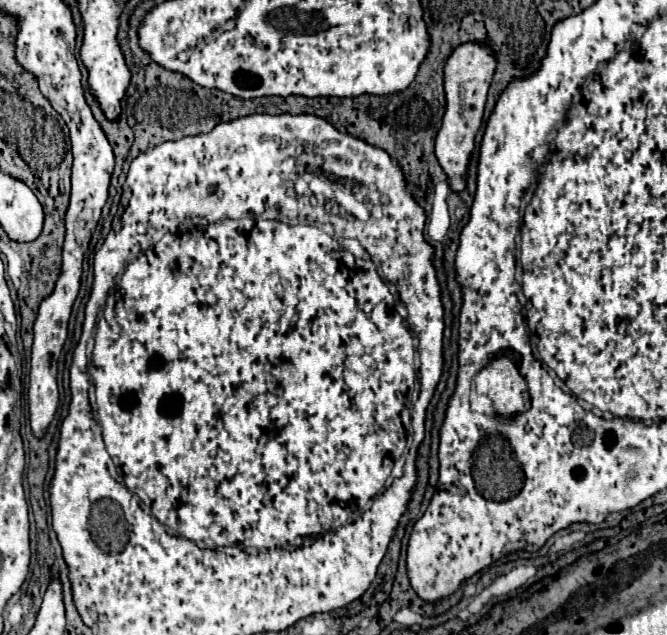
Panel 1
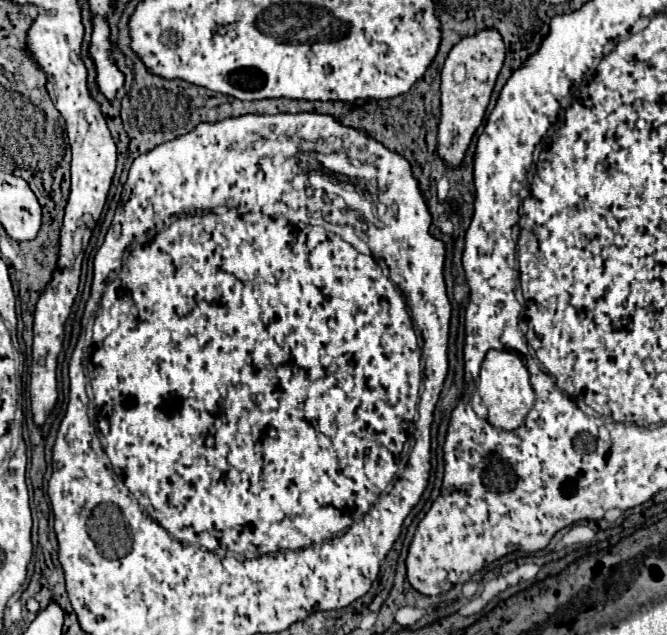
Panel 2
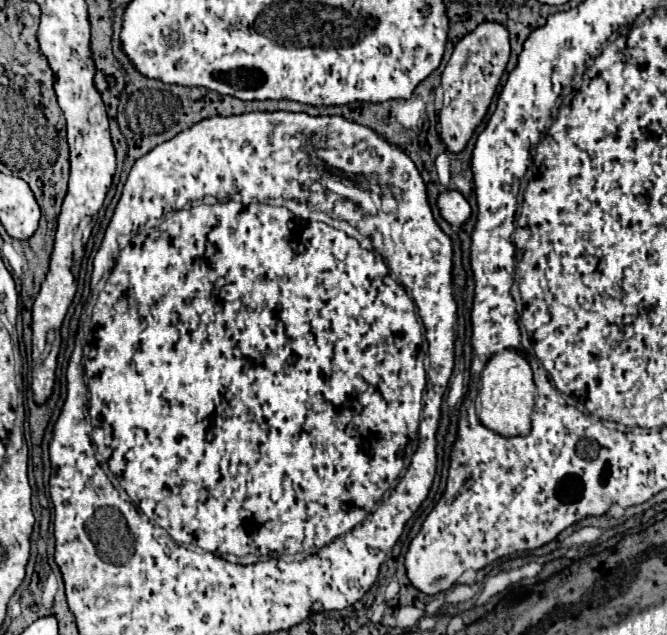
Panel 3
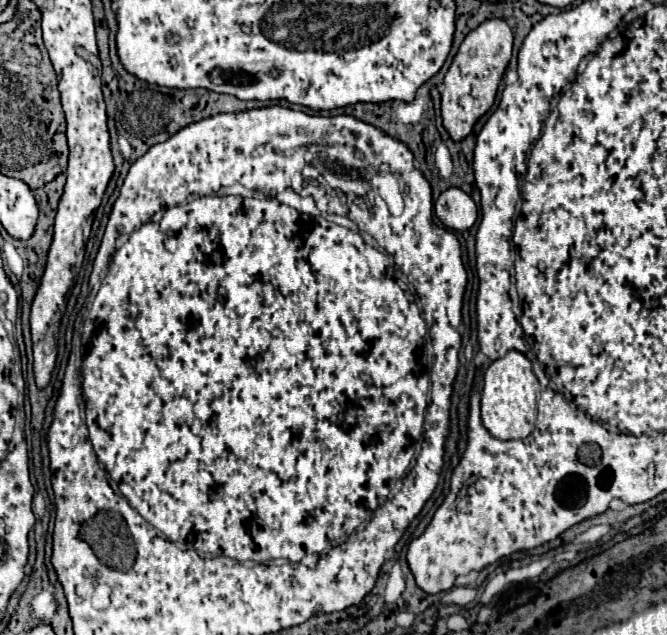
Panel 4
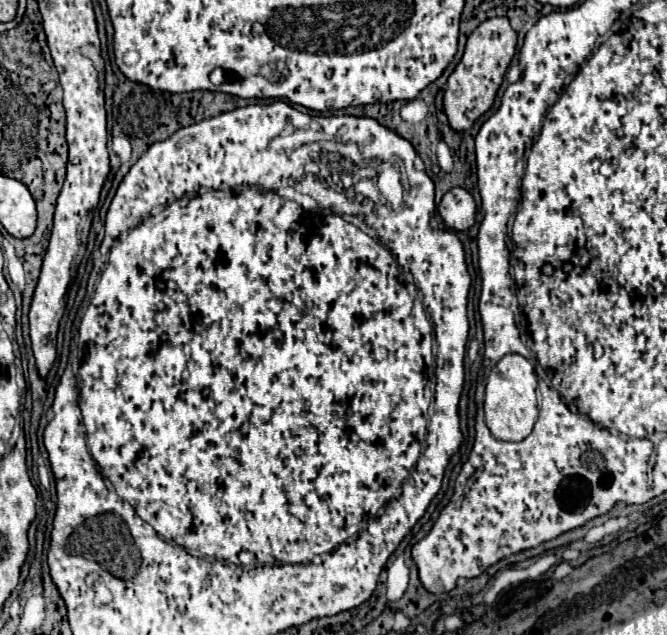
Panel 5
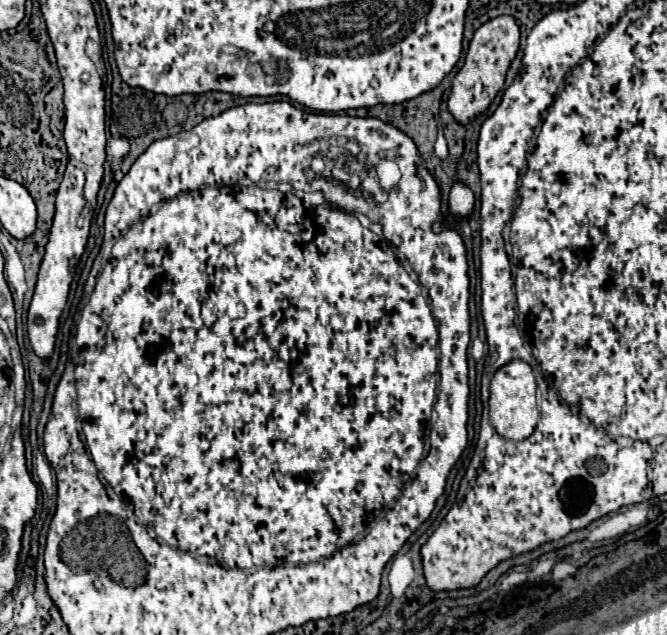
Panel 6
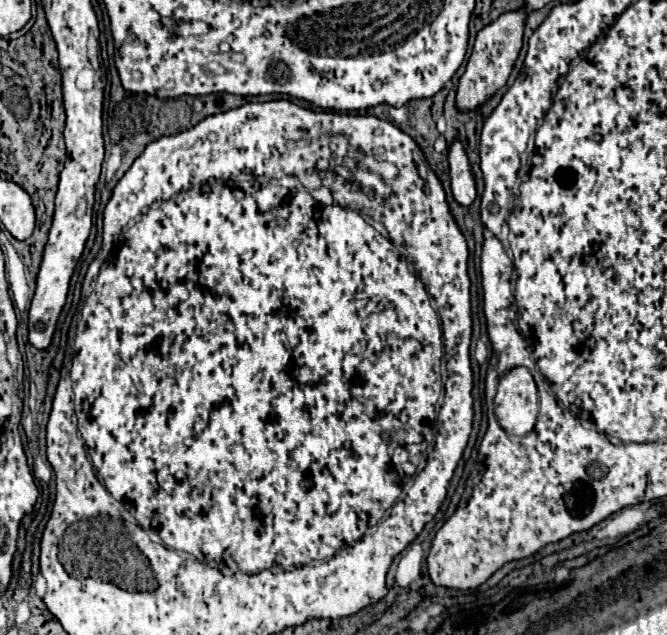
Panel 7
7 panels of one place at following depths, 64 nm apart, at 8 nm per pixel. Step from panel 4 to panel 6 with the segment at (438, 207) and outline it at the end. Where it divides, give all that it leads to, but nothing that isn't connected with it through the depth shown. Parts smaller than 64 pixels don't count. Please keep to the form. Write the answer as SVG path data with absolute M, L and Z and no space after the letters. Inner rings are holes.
M456 182L450 190L450 210L458 216L458 218L468 218L472 206L474 206L474 192L464 184L464 182Z

